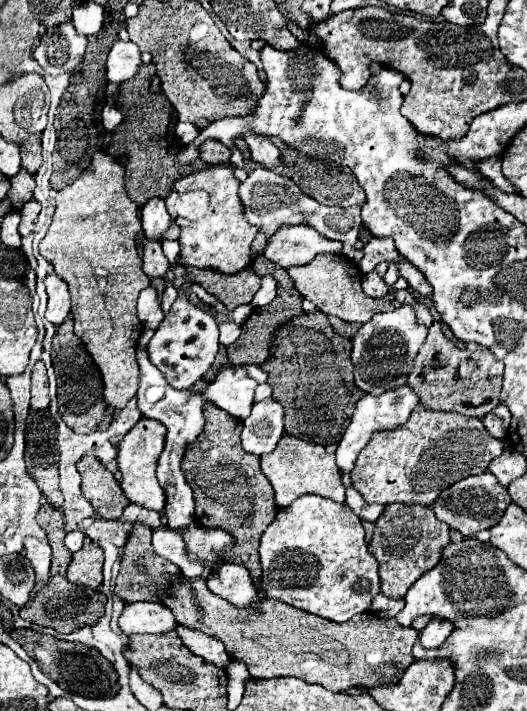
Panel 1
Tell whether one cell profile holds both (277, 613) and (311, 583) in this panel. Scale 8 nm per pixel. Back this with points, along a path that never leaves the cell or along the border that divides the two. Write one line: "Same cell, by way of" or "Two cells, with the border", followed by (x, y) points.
Two cells, with the border (262, 597), (279, 600), (281, 603), (289, 604), (294, 608), (305, 610), (313, 615), (321, 616), (337, 623), (347, 622), (355, 615), (369, 611)

